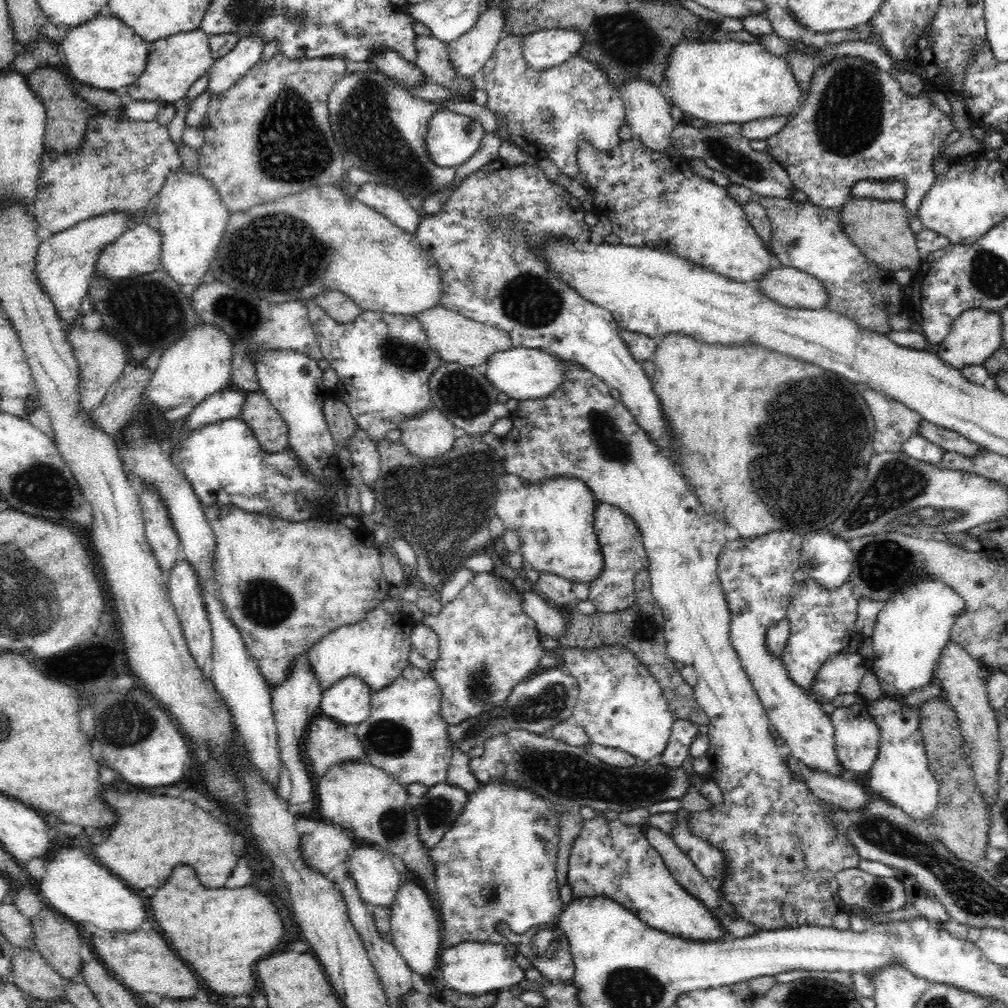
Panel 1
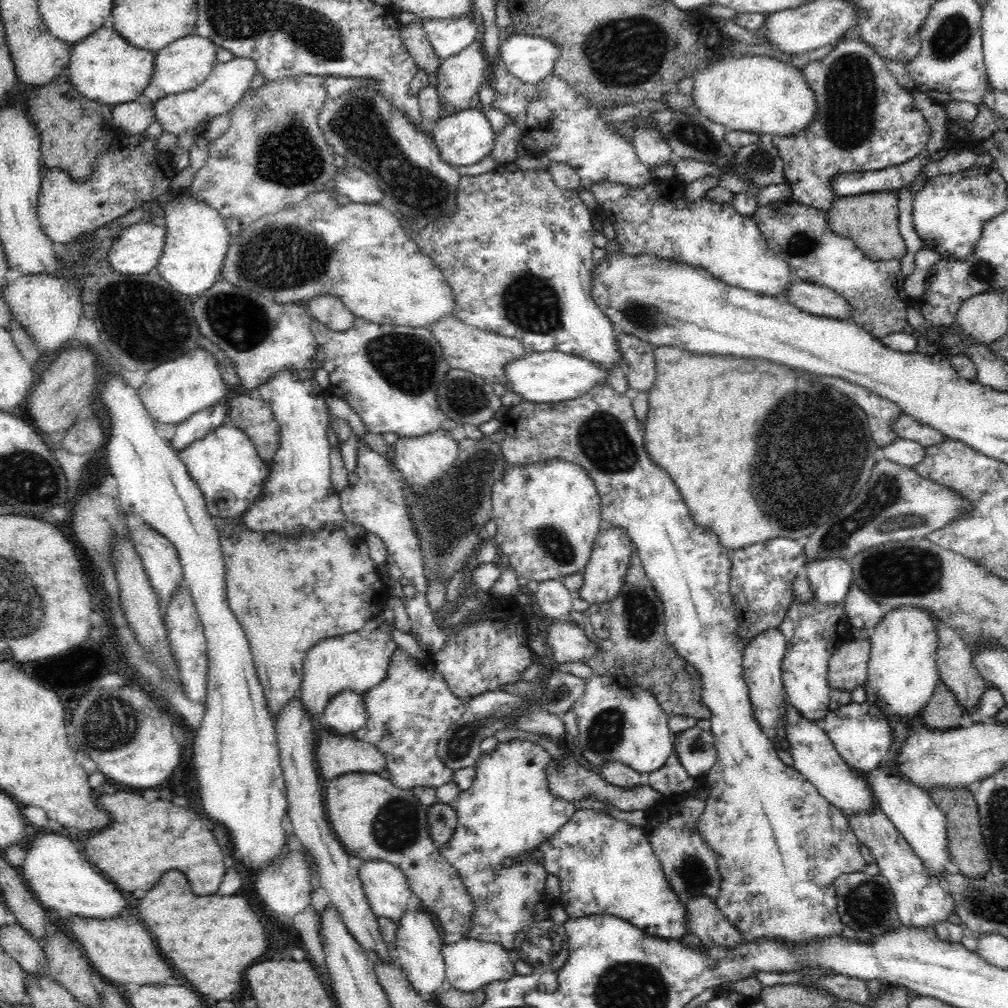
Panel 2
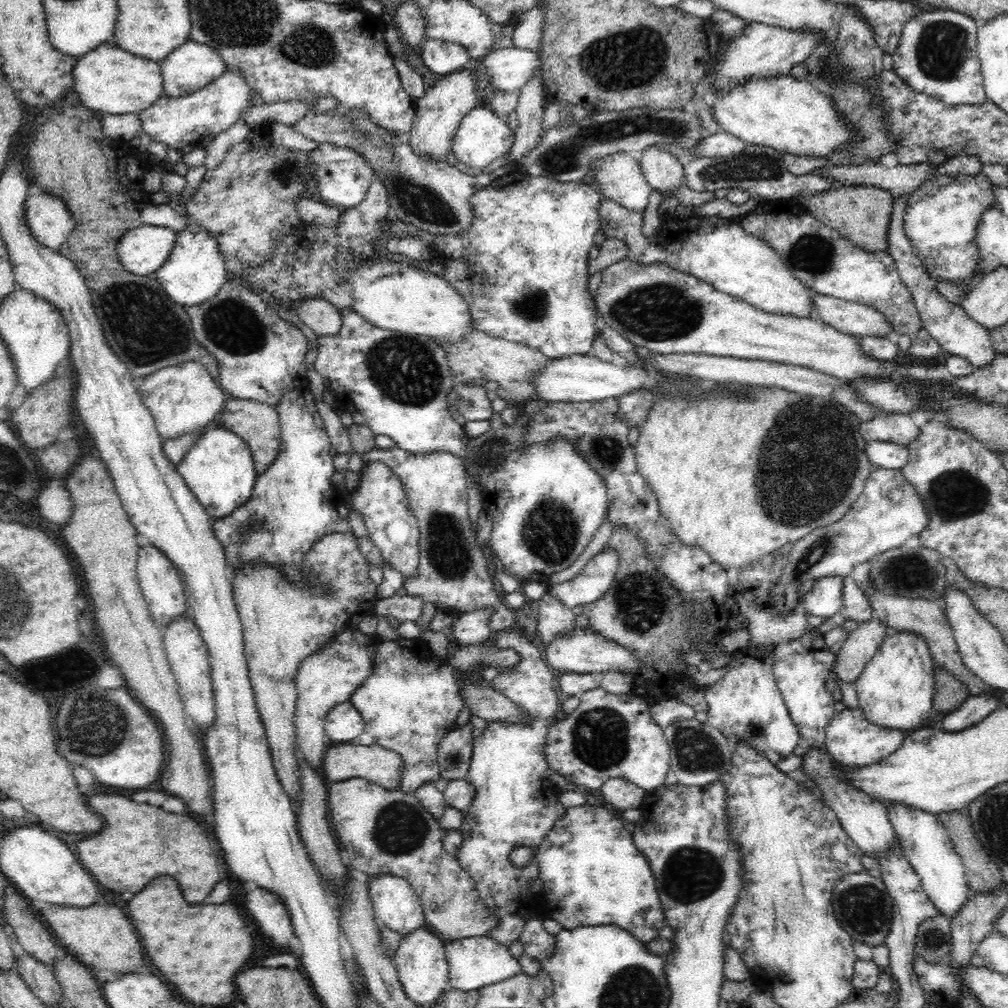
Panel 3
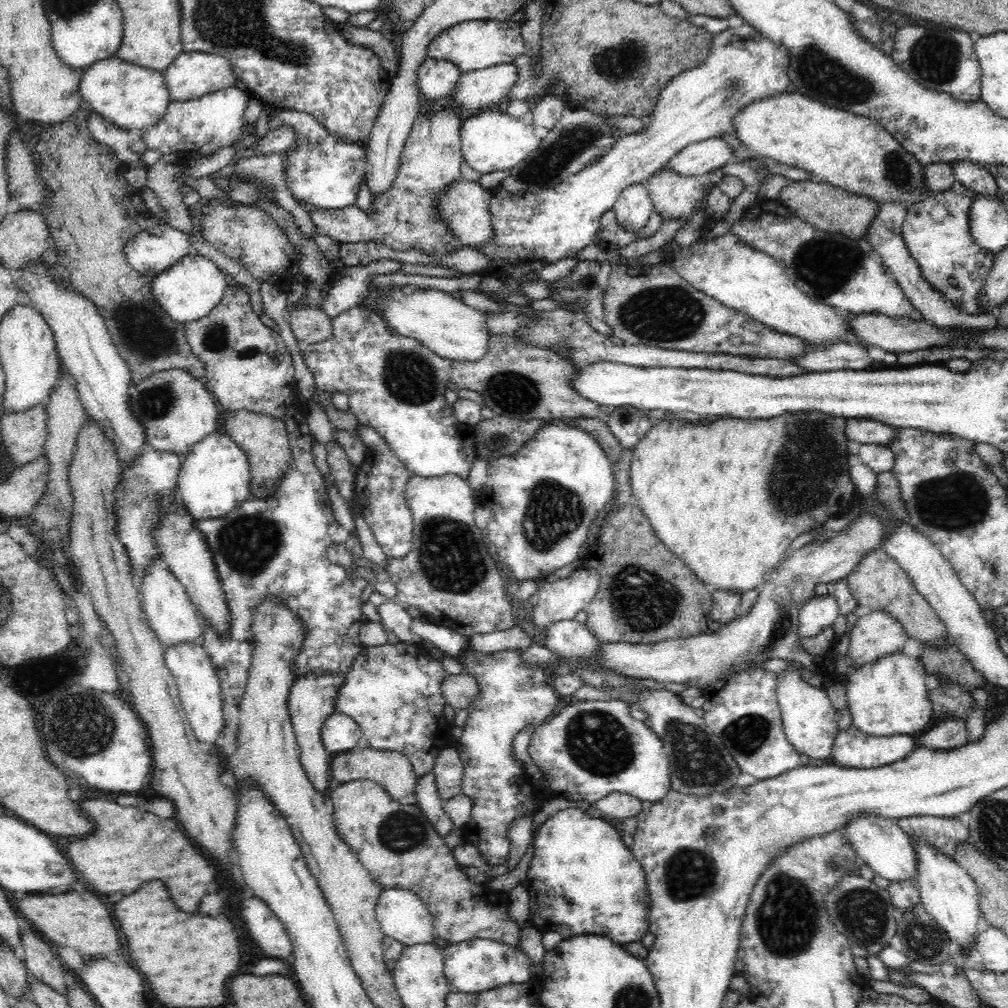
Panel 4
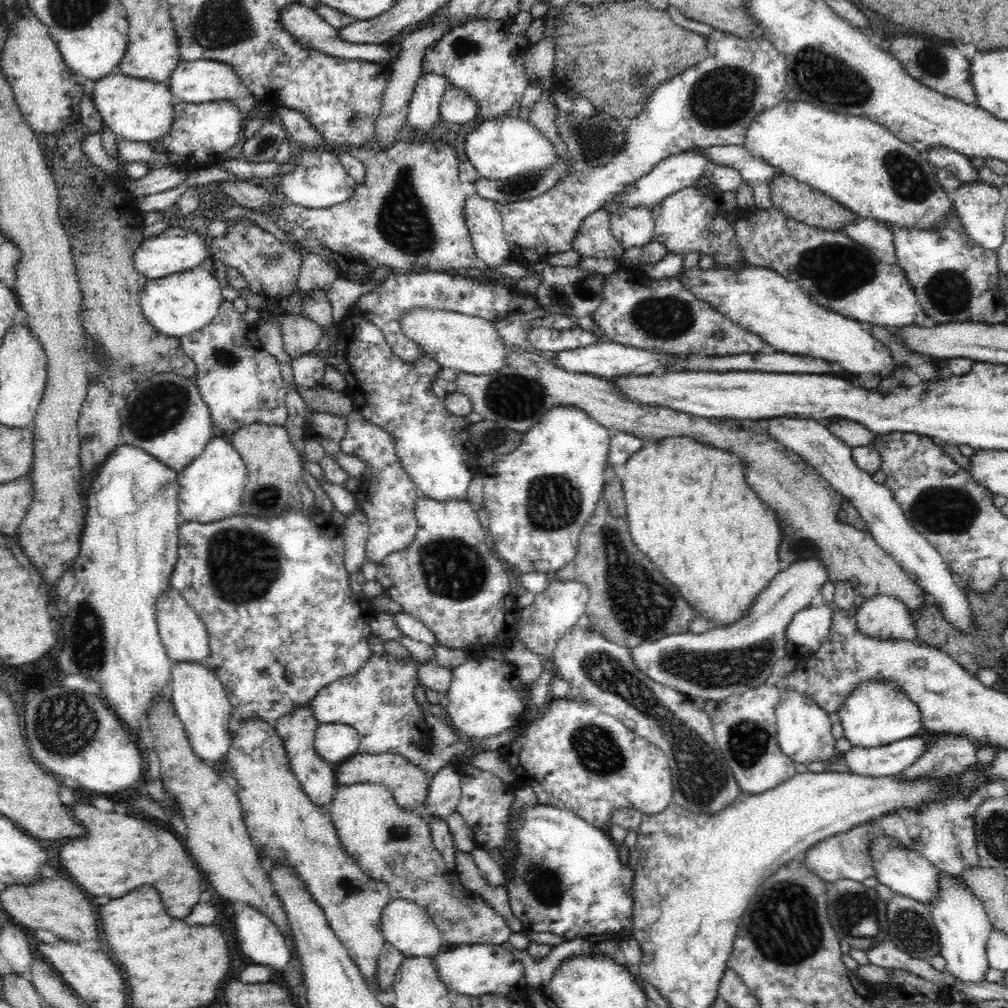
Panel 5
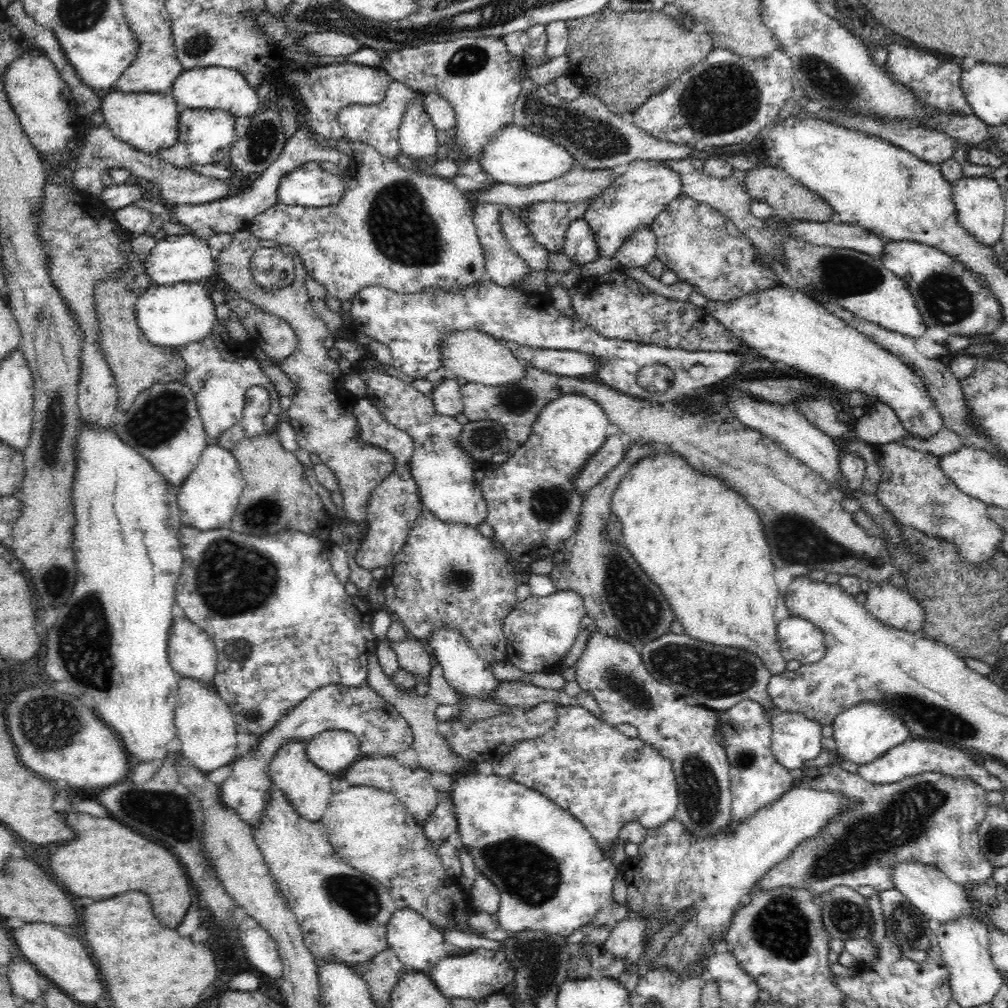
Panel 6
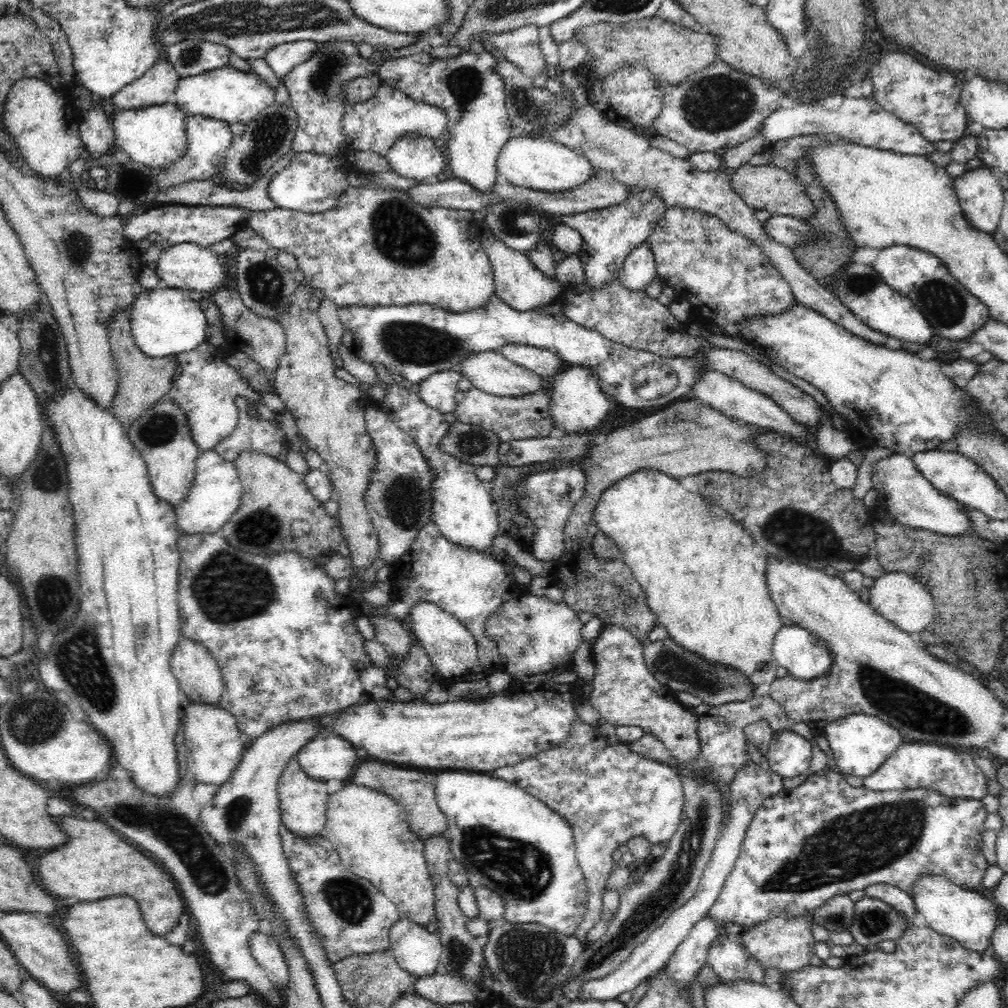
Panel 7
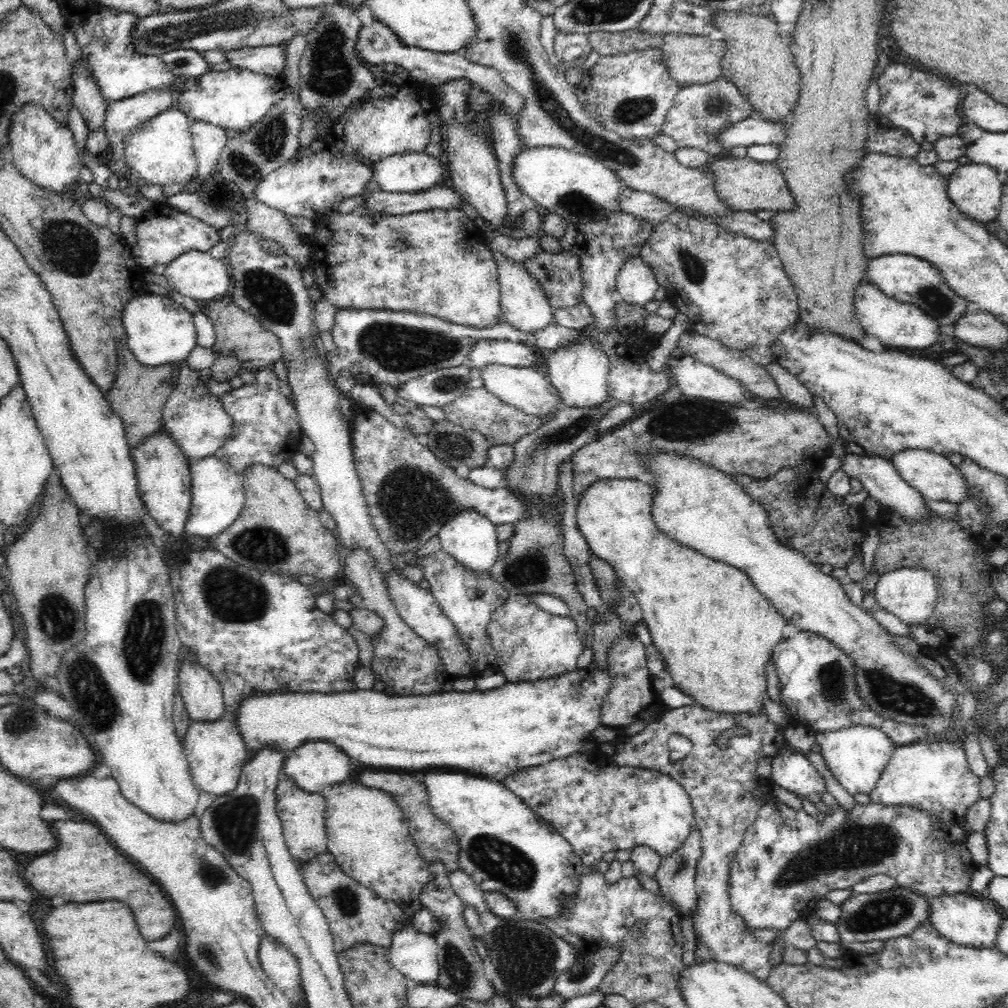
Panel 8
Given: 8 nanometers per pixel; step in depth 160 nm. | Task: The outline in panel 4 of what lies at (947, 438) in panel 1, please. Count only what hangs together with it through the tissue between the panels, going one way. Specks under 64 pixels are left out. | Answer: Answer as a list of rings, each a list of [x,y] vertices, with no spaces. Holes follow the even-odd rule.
[[[848,418],[845,435],[856,446],[861,444],[887,445],[896,436],[898,429],[866,418]]]

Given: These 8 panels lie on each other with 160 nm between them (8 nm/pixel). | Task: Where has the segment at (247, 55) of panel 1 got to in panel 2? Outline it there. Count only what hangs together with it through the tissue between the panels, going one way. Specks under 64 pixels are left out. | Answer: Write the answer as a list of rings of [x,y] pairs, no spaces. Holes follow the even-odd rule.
[[[235,57],[228,63],[216,63],[203,84],[196,89],[166,96],[153,102],[154,121],[161,124],[164,132],[170,132],[177,137],[194,130],[198,133],[201,127],[207,125],[214,116],[218,114],[227,116],[228,110],[239,104],[242,96],[249,90],[250,81],[256,72],[256,63],[252,59]]]

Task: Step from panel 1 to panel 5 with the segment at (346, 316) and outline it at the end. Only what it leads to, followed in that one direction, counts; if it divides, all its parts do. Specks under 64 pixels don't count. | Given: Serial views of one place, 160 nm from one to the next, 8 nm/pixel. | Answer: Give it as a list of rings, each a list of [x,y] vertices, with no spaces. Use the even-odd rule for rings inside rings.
[[[284,313],[279,323],[284,352],[292,358],[315,351],[314,347],[324,341],[324,330],[304,315]]]

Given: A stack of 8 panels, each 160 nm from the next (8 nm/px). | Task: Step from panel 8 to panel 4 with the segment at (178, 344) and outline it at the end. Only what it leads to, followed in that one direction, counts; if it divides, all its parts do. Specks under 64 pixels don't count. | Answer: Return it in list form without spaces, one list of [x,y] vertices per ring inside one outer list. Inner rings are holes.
[[[192,252],[153,277],[151,288],[154,303],[158,304],[172,320],[186,324],[206,316],[216,307],[231,283],[227,273],[218,268],[216,263],[197,252]]]

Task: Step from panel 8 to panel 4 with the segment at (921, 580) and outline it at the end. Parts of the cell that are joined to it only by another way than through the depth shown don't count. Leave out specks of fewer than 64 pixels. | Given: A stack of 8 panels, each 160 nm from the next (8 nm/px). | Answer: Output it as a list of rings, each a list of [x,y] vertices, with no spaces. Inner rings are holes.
[[[882,610],[858,617],[847,635],[851,639],[849,655],[858,667],[902,651],[909,639],[900,621]]]

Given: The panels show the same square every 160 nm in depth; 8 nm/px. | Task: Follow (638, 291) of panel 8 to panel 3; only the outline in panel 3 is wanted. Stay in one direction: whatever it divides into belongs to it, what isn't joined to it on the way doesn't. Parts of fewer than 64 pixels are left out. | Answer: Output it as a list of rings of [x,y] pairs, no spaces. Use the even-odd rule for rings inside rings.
[[[614,152],[595,159],[590,170],[595,172],[594,181],[600,185],[602,196],[628,210],[646,210],[652,188],[642,173],[637,155]]]

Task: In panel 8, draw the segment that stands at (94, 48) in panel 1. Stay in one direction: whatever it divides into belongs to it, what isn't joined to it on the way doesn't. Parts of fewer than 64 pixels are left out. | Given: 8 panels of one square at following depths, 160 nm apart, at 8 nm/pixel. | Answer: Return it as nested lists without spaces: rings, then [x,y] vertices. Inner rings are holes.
[[[172,108],[152,116],[148,122],[134,128],[124,138],[124,154],[127,167],[138,172],[147,184],[178,184],[186,182],[196,176],[197,159],[192,146],[191,132],[189,131],[189,116],[179,108]]]

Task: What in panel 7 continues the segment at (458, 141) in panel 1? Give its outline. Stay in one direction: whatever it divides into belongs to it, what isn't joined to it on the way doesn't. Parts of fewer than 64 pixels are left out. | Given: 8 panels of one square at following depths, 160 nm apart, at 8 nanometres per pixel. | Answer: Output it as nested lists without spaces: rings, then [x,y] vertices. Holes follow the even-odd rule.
[[[525,134],[510,137],[498,155],[498,178],[522,188],[542,192],[564,192],[584,184],[588,178],[595,176],[593,165],[584,156],[579,156],[575,150],[542,136],[532,137]]]

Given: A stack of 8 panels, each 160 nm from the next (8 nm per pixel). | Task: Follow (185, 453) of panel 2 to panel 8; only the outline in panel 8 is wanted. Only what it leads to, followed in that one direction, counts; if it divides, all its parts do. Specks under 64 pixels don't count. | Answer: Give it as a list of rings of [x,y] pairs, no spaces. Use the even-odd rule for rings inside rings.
[[[215,455],[189,463],[192,507],[185,525],[186,536],[216,536],[230,527],[242,513],[245,501],[243,475]]]

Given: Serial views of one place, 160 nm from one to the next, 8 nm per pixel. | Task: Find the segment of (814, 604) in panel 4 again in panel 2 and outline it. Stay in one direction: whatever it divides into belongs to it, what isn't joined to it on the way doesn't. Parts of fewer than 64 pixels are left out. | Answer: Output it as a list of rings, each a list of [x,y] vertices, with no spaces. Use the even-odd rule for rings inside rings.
[[[826,556],[805,562],[803,573],[810,582],[810,589],[820,604],[840,604],[852,584],[853,565],[843,558]]]

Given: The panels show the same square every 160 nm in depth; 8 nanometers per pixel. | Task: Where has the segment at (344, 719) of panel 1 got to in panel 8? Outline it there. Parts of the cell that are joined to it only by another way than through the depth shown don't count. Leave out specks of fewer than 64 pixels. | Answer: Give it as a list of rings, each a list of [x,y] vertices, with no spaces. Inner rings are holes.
[[[307,742],[294,750],[286,752],[282,774],[285,777],[292,778],[296,787],[304,790],[304,792],[320,793],[326,786],[332,787],[344,783],[352,776],[354,764],[350,764],[350,760],[351,758],[342,748],[331,742]]]

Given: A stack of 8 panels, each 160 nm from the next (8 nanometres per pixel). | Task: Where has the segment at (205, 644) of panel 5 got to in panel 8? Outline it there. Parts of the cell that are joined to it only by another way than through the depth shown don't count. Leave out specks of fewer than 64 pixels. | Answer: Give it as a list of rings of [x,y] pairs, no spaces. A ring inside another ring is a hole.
[[[179,662],[178,683],[191,720],[220,720],[227,717],[219,680],[197,662]]]

